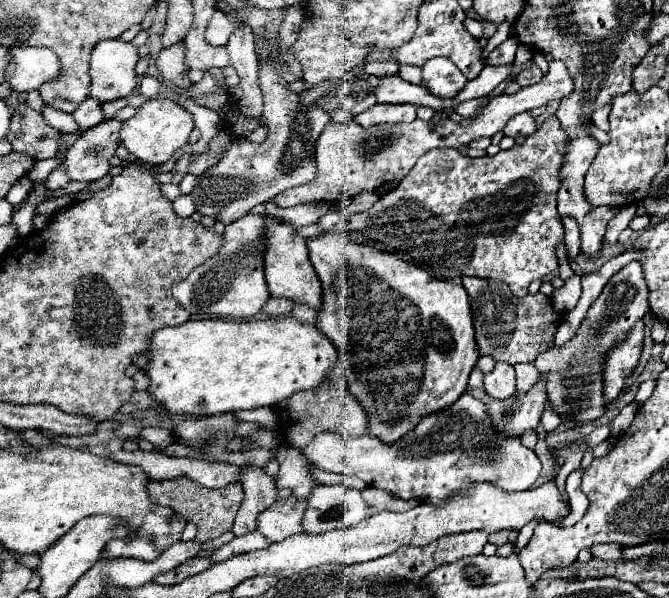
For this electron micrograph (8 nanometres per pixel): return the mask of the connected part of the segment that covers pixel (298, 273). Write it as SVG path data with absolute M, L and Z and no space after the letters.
M267 217L267 255L265 255L265 277L267 285L271 287L271 297L287 297L295 303L305 303L307 307L319 311L323 303L323 289L321 281L309 261L307 255L307 241L295 235L295 227L281 223L273 217Z

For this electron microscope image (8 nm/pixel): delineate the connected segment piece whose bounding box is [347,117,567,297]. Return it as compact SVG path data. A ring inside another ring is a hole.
M549 117L523 145L499 151L495 157L471 159L455 149L431 149L393 191L385 193L369 211L353 215L347 229L355 239L359 235L375 249L403 257L437 279L465 275L497 279L507 283L517 297L525 297L531 281L543 279L559 267L555 247L563 241L563 225L555 217L555 195L565 151L567 139L557 117Z

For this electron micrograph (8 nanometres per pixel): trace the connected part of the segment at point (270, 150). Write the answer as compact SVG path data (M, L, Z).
M265 37L259 39L259 87L263 91L263 117L267 119L269 137L255 145L247 139L233 139L225 157L203 175L197 177L197 185L191 193L195 207L201 215L209 215L225 225L245 217L255 205L273 199L275 195L305 185L315 179L315 143L325 125L331 121L329 113L321 107L305 107L299 103L299 93L287 89L275 57L267 49Z

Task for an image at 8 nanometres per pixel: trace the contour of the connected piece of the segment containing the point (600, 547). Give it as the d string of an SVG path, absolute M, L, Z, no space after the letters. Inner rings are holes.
M617 543L596 544L589 551L597 559L621 559L621 545Z

